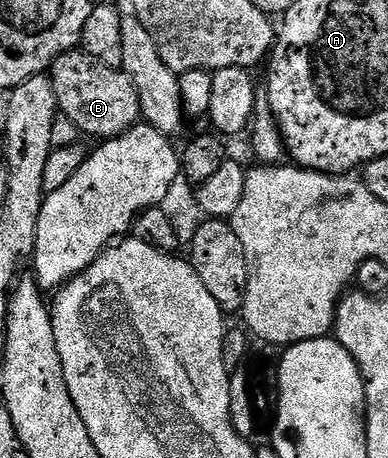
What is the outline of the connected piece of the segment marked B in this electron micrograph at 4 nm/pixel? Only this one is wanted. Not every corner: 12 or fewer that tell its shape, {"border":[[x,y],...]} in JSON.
{"border":[[78,48],[53,61],[60,113],[108,140],[138,125],[124,69]]}

